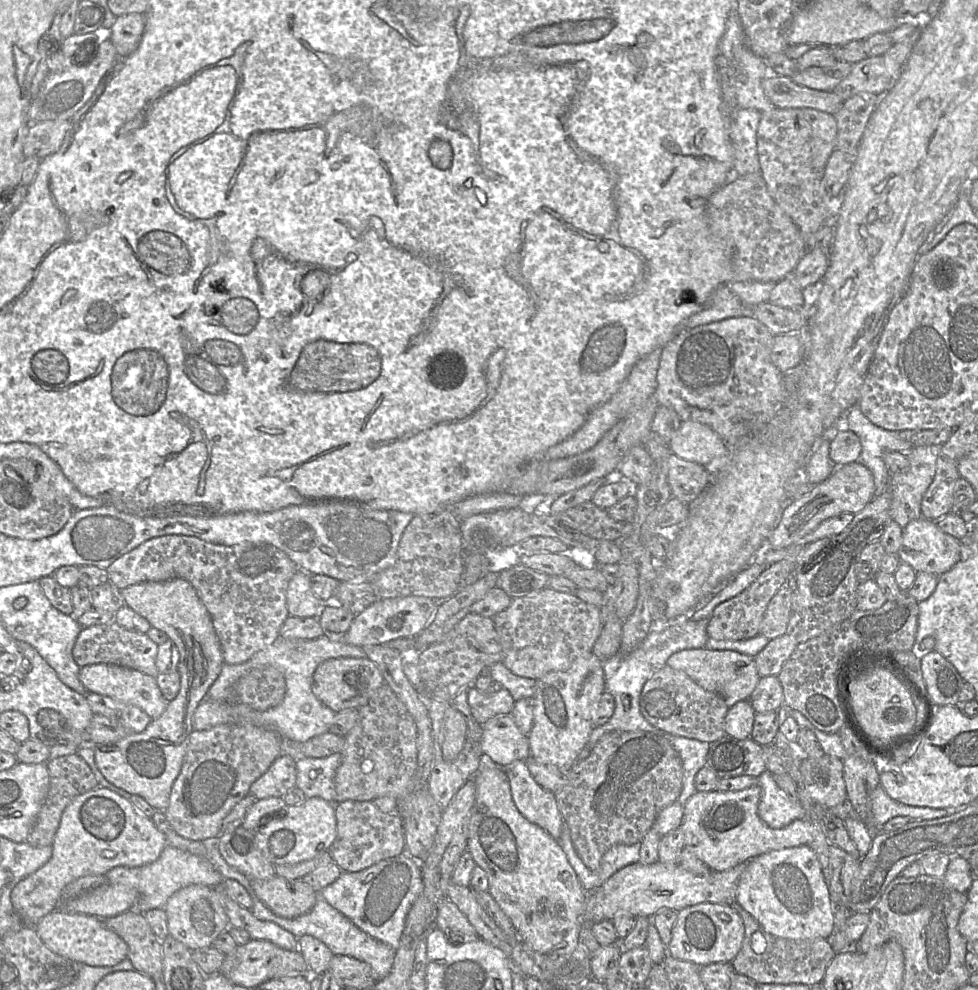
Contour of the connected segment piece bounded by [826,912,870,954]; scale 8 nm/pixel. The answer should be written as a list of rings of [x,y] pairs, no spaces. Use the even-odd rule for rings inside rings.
[[[851,912],[841,930],[835,931],[834,924],[834,930],[826,940],[836,954],[856,951],[856,946],[867,928],[869,917],[868,913]]]

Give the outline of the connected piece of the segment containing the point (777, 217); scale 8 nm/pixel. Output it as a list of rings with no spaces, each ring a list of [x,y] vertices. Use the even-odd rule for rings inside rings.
[[[760,171],[739,176],[714,192],[705,215],[711,231],[731,247],[732,281],[789,278],[806,252],[798,227],[770,196]]]

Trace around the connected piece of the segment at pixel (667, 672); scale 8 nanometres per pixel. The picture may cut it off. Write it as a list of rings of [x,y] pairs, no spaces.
[[[668,665],[646,682],[640,697],[641,713],[652,726],[709,744],[726,735],[725,717],[729,709],[720,695],[699,686],[686,673]]]

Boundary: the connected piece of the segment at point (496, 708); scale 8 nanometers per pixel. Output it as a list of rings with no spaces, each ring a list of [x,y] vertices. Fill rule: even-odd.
[[[470,687],[467,701],[471,716],[479,724],[498,715],[511,714],[515,704],[509,691],[504,688],[495,693],[484,694],[476,688]]]

